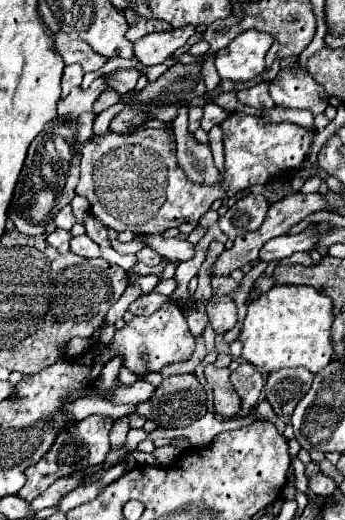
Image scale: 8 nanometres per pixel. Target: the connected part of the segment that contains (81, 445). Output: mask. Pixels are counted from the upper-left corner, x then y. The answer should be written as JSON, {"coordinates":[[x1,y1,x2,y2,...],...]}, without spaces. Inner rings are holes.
{"coordinates":[[92,414,84,420,78,422,70,422,66,428,62,428,54,440,54,444,50,446,50,450,40,458,38,464,28,466,24,470,26,474,26,484,24,488,18,492,18,496,26,502,32,502,38,494,42,494,54,480,72,474,76,470,84,470,88,466,98,466,104,462,110,444,108,444,108,436,110,436,110,428,112,428,112,418,110,416,100,416,100,414]]}

